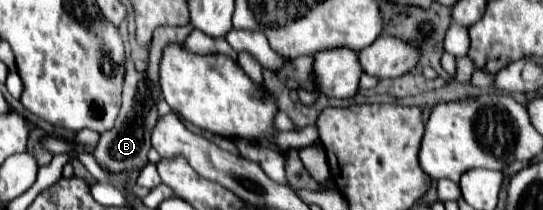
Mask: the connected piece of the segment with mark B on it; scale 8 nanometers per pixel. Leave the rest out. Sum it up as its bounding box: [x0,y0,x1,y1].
[93,24,193,172]

